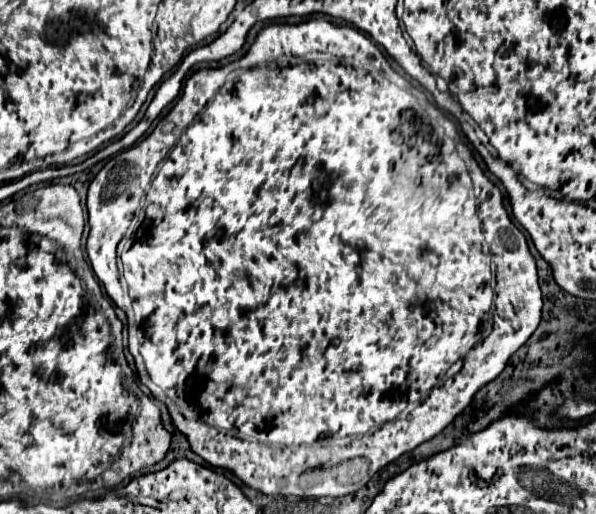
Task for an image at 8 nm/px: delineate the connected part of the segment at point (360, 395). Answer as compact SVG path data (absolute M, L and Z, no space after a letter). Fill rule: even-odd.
M311 17L304 22L298 24L266 24L254 38L252 46L248 48L248 52L240 58L234 60L226 66L213 68L200 68L196 70L184 84L182 96L180 100L174 104L174 108L168 112L168 116L164 116L158 126L136 146L132 146L130 150L124 150L120 154L116 154L114 158L110 158L104 168L96 174L96 178L92 180L90 188L88 188L88 224L90 224L90 236L86 242L86 252L92 264L94 274L98 276L98 280L104 284L106 294L112 298L112 302L122 310L122 298L126 298L126 288L120 282L118 276L118 268L116 268L116 246L124 236L124 230L130 224L130 218L134 214L134 210L140 204L140 198L144 194L144 186L150 180L150 176L154 174L156 166L160 164L160 172L158 176L150 182L150 188L146 192L146 200L144 204L136 210L136 236L134 242L126 246L126 250L120 254L122 258L122 266L124 266L124 280L128 282L128 294L134 302L134 324L132 324L132 336L136 336L138 340L138 350L134 356L136 360L136 370L140 376L140 382L144 386L150 388L152 396L156 400L162 400L168 406L168 412L172 416L174 426L186 434L190 448L200 454L206 462L210 462L212 466L220 466L220 468L228 468L232 470L244 484L264 492L264 494L282 494L282 496L312 496L312 498L320 498L320 496L346 496L352 494L360 488L364 488L368 484L368 480L382 468L386 468L390 462L394 462L398 456L412 452L416 446L420 446L422 442L434 438L436 434L440 434L474 398L474 394L466 394L466 390L462 390L462 386L466 386L466 378L490 378L490 382L504 370L508 358L522 346L526 344L526 340L534 334L534 330L538 328L540 322L540 310L542 310L542 292L538 286L538 274L536 274L536 260L528 250L526 238L524 234L514 228L514 224L510 222L504 206L502 206L502 194L498 192L498 188L476 188L476 196L474 196L474 188L472 188L472 180L468 176L466 164L464 160L456 154L456 140L446 132L442 120L442 112L436 110L435 103L424 98L425 95L434 97L418 80L414 80L410 74L406 74L406 70L402 69L398 64L382 54L382 50L370 40L366 38L360 30L356 30L354 26L348 24L334 24L329 19ZM492 260L496 264L496 290L492 290Z

